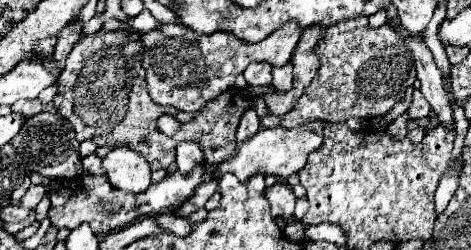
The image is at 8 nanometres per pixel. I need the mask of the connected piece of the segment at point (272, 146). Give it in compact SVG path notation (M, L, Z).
M307 122L303 126L297 126L293 130L283 130L281 126L271 128L271 130L259 130L253 138L249 138L247 142L243 142L237 150L237 154L221 164L215 166L215 174L213 178L221 178L223 174L231 172L239 178L239 182L249 182L251 178L263 174L263 176L279 176L279 178L289 178L291 174L299 172L305 162L307 156L317 150L323 142L323 126L325 122Z

